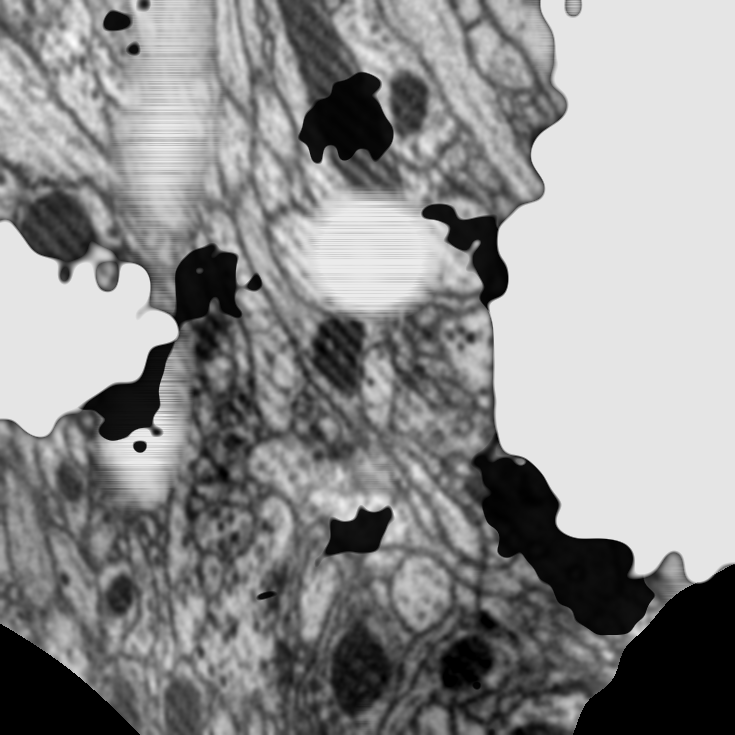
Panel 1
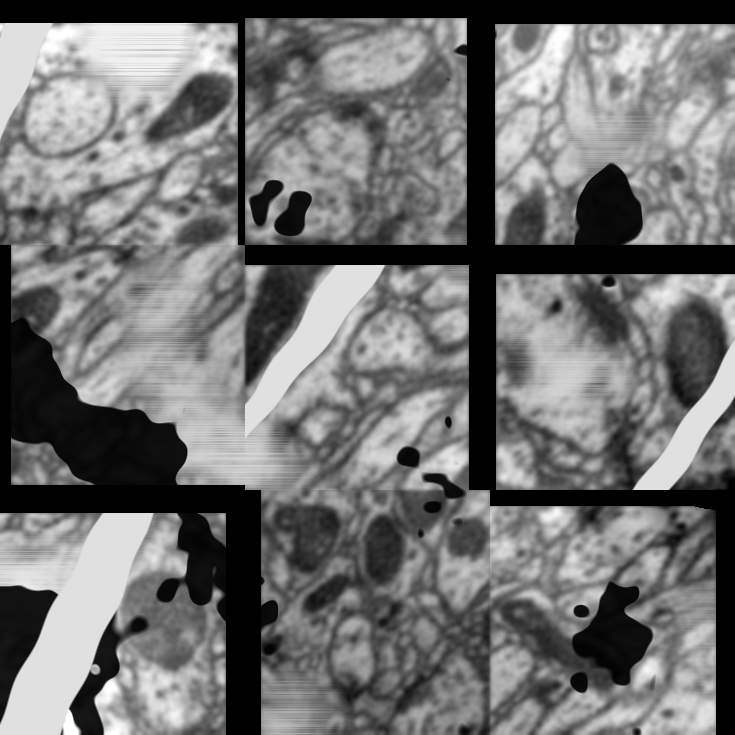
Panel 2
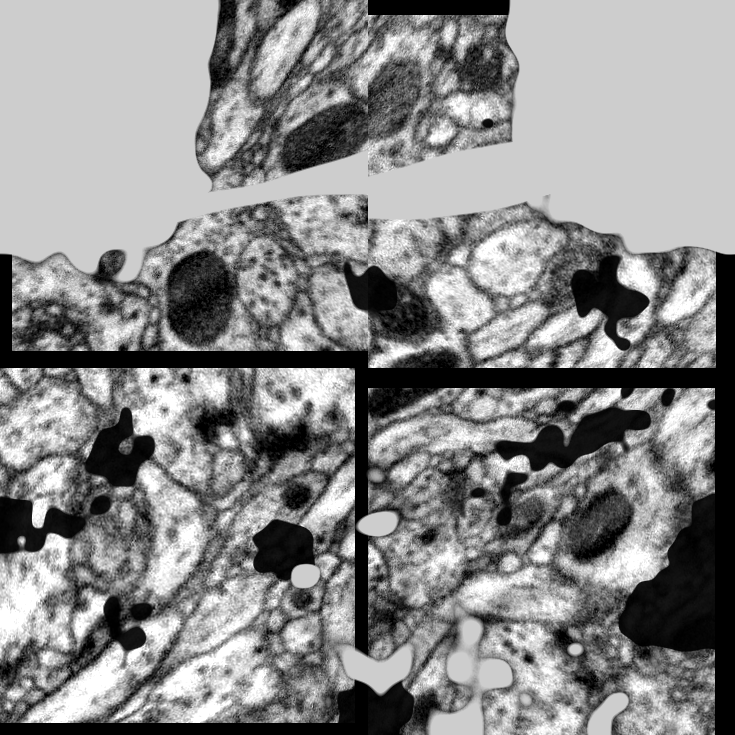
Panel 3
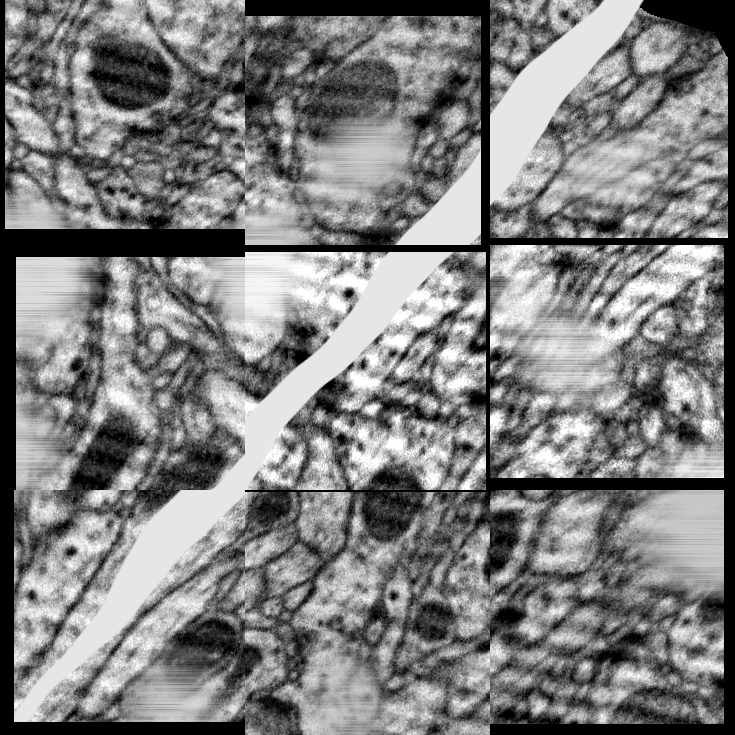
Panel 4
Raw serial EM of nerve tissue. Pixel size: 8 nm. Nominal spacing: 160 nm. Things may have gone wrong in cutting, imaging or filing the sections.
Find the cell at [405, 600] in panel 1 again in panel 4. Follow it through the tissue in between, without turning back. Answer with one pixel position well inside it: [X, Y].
[526, 173]

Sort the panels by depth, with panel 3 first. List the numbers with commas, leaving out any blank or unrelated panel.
3, 2, 4, 1

